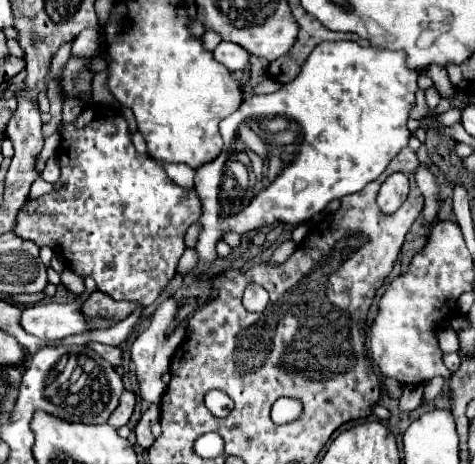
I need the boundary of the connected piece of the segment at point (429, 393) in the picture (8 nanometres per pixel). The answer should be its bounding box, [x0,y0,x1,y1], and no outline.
[424,377,444,403]

